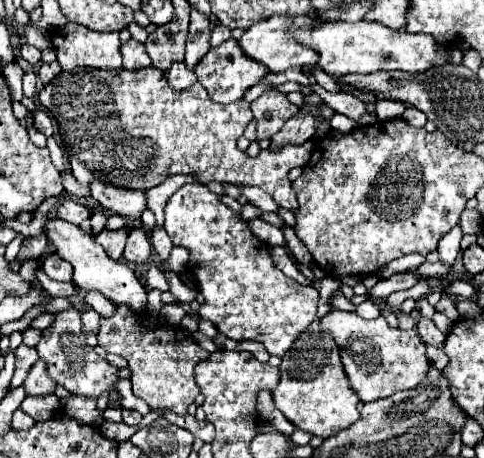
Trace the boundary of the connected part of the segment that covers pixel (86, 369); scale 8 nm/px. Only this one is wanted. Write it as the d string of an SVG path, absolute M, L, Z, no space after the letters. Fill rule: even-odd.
M71 308L55 314L54 323L42 331L42 339L36 345L36 351L40 359L46 361L48 375L66 391L74 395L90 397L90 399L98 399L102 393L108 393L108 403L122 405L122 395L116 389L120 381L118 367L110 365L86 343L86 335L82 331L81 314L77 309Z

